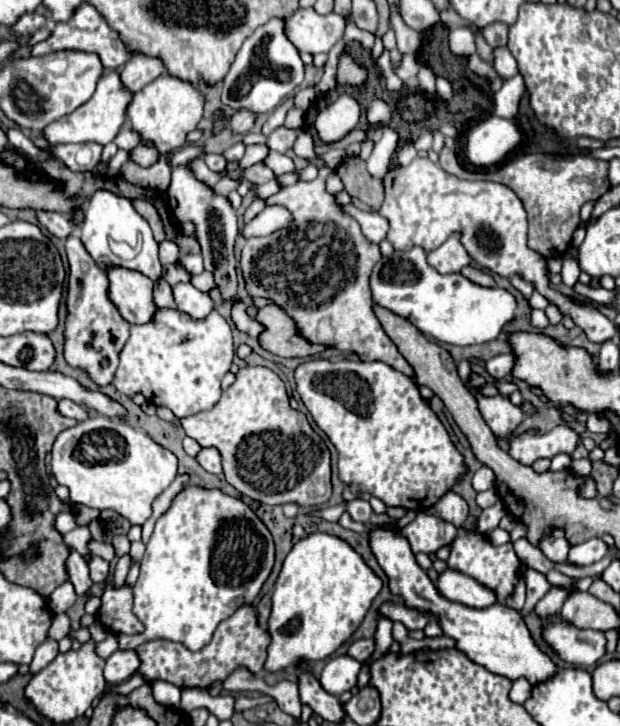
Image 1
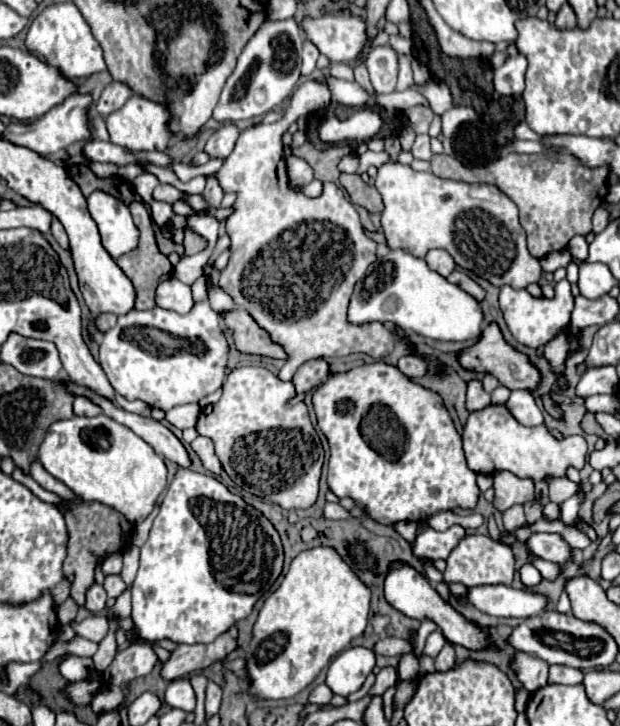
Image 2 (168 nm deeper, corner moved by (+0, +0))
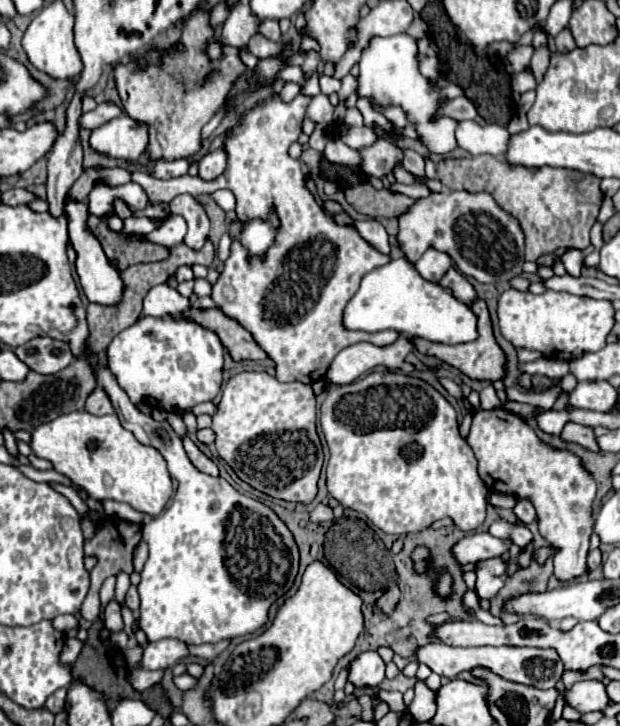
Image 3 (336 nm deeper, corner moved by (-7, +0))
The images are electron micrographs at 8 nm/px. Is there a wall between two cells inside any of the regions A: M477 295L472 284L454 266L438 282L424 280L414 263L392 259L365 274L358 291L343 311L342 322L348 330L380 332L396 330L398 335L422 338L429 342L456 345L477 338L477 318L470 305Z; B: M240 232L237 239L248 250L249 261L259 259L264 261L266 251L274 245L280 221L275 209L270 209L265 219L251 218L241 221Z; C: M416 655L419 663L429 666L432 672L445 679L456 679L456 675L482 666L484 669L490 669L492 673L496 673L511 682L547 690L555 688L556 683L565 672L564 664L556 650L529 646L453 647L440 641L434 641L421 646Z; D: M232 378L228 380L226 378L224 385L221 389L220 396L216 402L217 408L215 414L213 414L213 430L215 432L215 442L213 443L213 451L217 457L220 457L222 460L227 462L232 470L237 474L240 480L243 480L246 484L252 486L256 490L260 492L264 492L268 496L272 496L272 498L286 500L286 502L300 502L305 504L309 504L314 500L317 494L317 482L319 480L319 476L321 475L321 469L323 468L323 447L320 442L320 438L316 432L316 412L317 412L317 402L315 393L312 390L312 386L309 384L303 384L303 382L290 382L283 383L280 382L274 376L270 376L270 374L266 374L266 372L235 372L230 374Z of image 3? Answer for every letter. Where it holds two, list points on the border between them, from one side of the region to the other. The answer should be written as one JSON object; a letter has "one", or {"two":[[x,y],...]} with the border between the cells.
{"A":{"two":[[436,283],[446,287],[457,298],[469,305]]},"B":"one","C":"one","D":"one"}

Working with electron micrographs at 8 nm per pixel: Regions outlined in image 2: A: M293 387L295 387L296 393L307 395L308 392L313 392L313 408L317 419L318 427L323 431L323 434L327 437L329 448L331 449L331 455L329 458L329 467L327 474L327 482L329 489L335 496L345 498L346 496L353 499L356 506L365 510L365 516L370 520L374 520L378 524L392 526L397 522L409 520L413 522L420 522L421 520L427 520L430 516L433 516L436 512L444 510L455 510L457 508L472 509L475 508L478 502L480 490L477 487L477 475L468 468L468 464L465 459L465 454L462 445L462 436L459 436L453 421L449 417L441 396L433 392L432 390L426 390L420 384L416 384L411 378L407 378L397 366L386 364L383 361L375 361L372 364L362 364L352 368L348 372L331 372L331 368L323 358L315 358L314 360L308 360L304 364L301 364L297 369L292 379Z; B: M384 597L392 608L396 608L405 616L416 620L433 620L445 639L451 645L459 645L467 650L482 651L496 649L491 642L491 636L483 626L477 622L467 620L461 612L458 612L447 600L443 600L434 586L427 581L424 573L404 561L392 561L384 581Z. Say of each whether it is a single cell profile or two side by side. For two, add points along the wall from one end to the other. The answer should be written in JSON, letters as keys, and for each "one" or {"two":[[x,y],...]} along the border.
{"A":"one","B":"one"}

